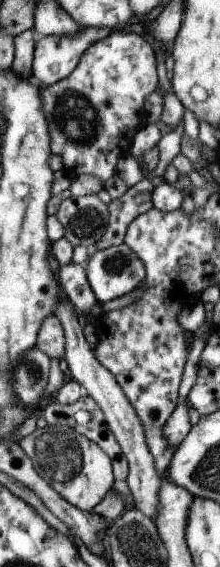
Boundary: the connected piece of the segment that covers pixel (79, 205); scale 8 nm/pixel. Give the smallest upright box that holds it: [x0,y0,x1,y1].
[54,195,108,255]

